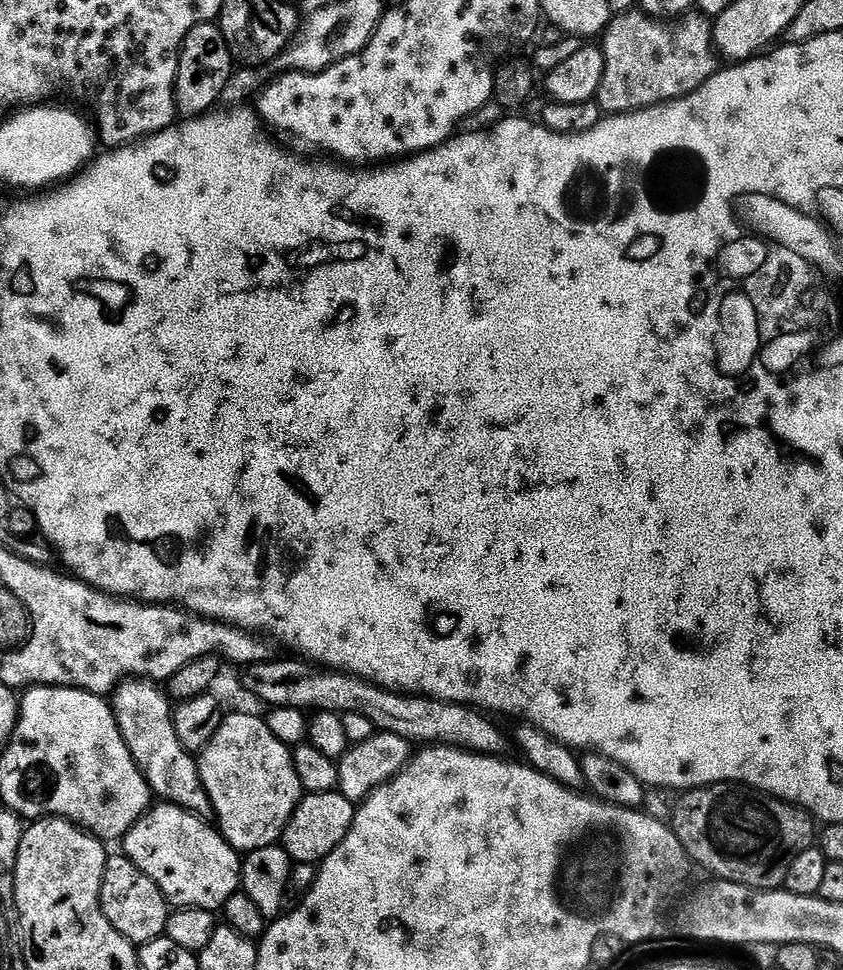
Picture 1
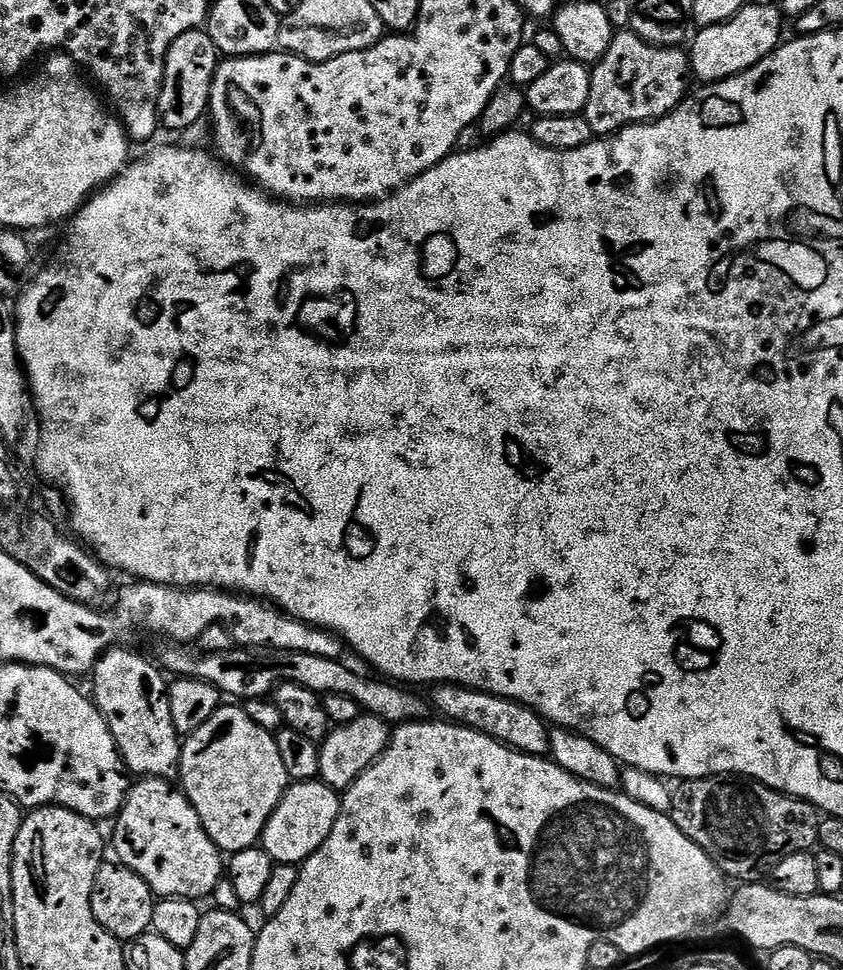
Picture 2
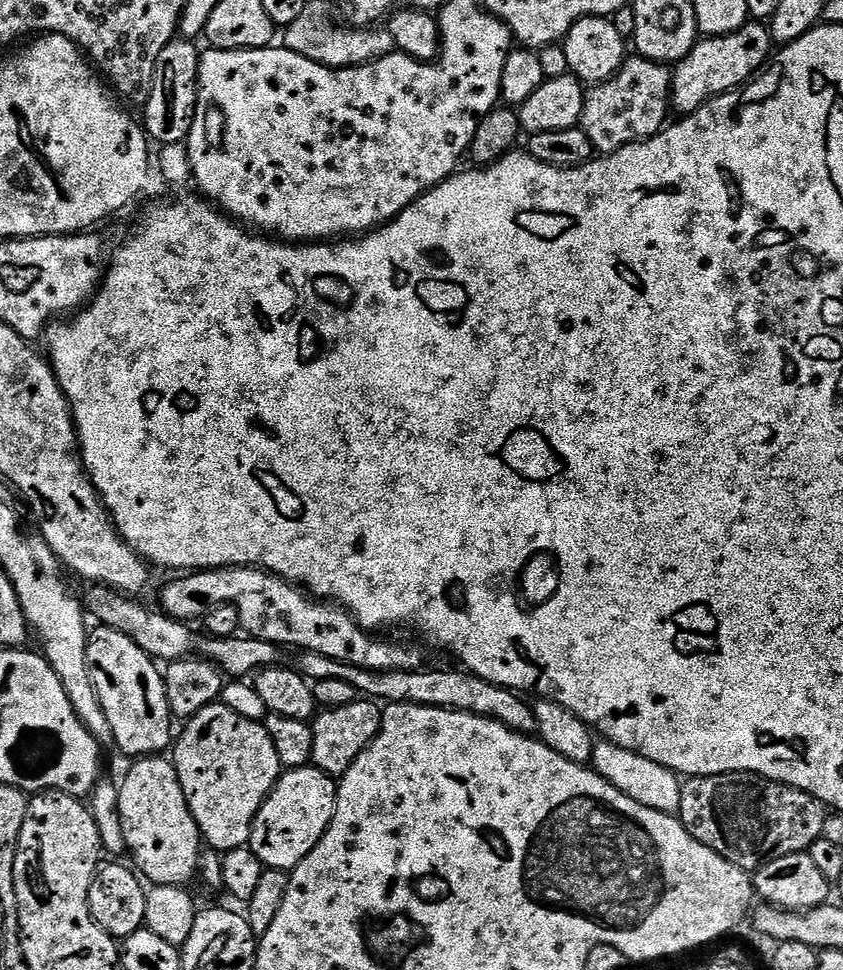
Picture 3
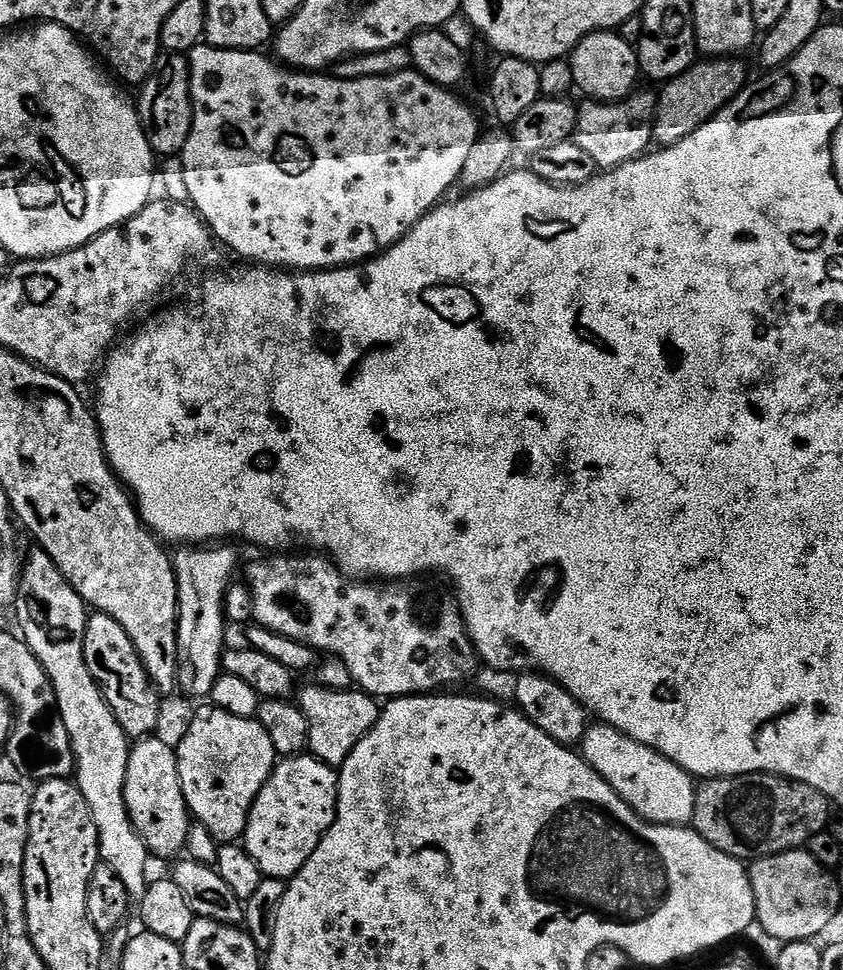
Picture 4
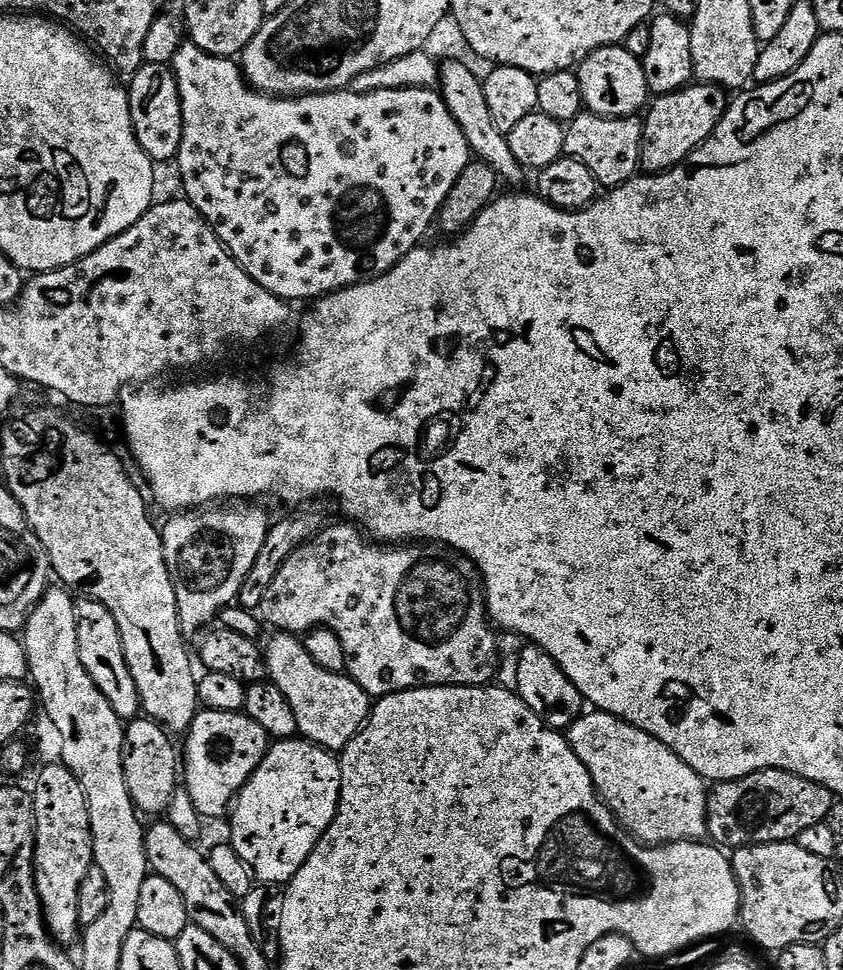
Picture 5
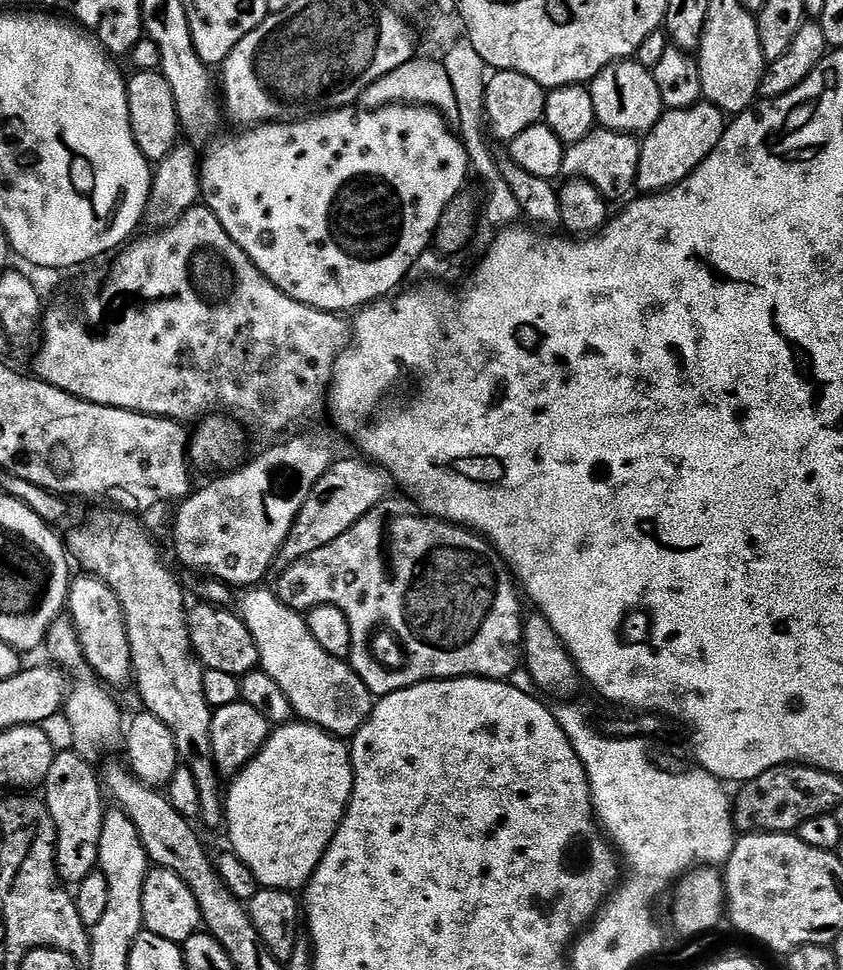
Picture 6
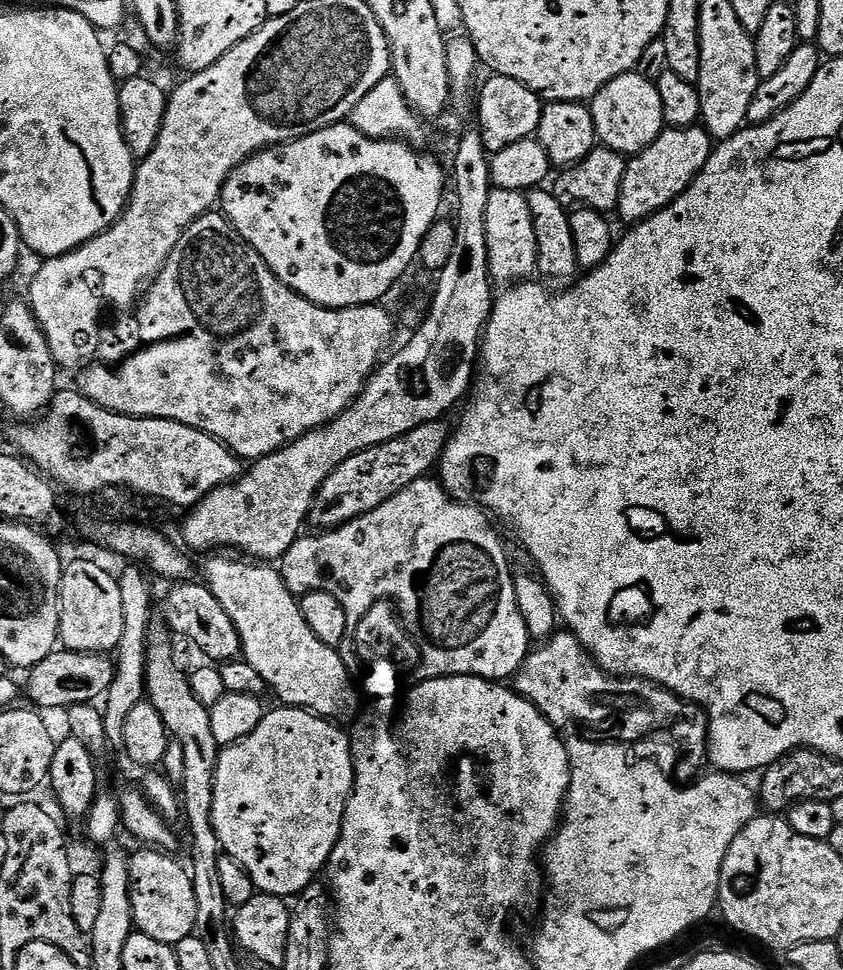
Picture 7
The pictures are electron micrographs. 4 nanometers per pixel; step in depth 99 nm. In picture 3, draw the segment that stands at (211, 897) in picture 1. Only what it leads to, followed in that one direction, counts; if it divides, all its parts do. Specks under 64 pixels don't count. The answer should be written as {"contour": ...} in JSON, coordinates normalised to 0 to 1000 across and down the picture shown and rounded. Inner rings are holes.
{"contour":[[[193,778],[173,779],[158,787],[161,789],[140,808],[140,835],[147,873],[151,881],[157,881],[155,890],[164,896],[165,902],[181,912],[212,915],[227,912],[227,907],[234,906],[240,863],[225,839],[221,819],[216,819],[209,789],[203,782],[195,782],[199,781]]]}

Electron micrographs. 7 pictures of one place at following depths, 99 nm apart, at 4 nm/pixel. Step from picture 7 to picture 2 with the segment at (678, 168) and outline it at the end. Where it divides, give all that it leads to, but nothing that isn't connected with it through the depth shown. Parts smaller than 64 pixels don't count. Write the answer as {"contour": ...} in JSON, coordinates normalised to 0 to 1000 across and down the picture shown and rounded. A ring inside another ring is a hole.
{"contour":[[[884,3],[881,8],[861,23],[836,25],[824,34],[820,42],[821,77],[832,88],[851,87],[861,80],[871,80],[890,72],[904,60],[909,60],[924,49],[928,44],[925,36],[930,33],[932,18],[924,7],[916,4]]]}

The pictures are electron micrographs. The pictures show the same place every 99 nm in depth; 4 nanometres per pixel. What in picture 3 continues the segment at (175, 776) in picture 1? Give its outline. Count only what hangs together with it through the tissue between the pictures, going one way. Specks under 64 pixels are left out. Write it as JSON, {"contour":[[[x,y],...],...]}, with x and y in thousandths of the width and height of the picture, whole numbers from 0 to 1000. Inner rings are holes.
{"contour":[[[114,645],[114,648],[112,646],[108,648],[104,657],[102,682],[107,691],[107,703],[116,715],[121,732],[126,736],[130,763],[134,763],[149,778],[157,779],[155,781],[198,776],[198,771],[200,774],[206,767],[206,755],[204,759],[206,739],[197,720],[197,707],[191,690],[185,690],[186,681],[167,670],[149,654],[142,653],[135,647]]]}

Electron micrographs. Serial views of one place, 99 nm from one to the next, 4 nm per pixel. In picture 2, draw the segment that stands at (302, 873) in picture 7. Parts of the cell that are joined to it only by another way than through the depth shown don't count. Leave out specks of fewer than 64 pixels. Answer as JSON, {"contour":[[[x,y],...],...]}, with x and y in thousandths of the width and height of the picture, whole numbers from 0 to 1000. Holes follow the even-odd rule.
{"contour":[[[378,803],[348,807],[316,847],[311,873],[327,891],[359,892],[391,864],[403,842],[405,818]]]}

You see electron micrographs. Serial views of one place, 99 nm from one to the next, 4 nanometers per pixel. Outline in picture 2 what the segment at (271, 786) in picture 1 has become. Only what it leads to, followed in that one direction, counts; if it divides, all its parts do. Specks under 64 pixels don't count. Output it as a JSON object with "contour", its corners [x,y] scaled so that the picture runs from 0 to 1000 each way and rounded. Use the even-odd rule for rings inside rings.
{"contour":[[[275,729],[280,730],[257,730],[255,736],[235,755],[217,764],[211,797],[212,811],[231,831],[247,863],[266,880],[286,878],[310,869],[316,847],[325,839],[330,827],[335,827],[344,810],[335,777],[330,777],[326,758],[311,753],[311,748],[306,748],[306,744],[301,744],[301,740],[297,740],[297,736],[292,736],[288,729]]]}

